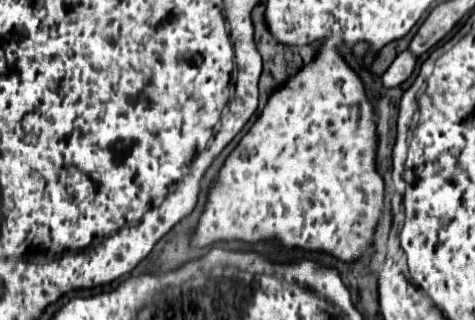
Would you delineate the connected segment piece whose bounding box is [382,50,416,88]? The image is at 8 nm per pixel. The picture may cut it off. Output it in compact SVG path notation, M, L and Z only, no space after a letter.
M404 50L402 54L396 56L396 60L390 64L390 68L384 72L382 76L382 84L384 88L394 88L394 86L400 86L414 70L414 64L416 64L416 56L412 56L412 52Z

